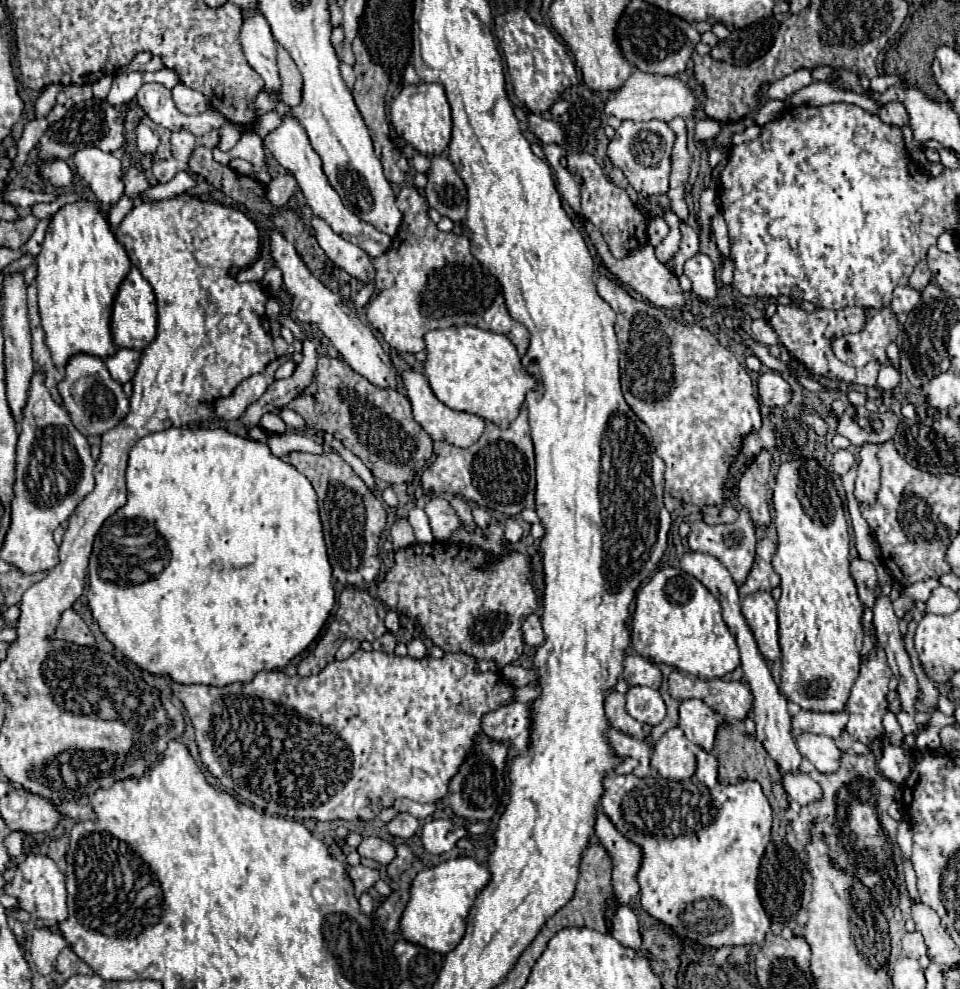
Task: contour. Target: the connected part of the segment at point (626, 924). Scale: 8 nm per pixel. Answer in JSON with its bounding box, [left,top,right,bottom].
[612,906,646,956]

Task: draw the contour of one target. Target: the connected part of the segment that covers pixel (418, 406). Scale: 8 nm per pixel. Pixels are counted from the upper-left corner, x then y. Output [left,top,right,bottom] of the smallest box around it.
[400,370,484,446]

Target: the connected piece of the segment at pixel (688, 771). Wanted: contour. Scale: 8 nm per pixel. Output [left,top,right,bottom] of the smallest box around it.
[650,728,696,780]

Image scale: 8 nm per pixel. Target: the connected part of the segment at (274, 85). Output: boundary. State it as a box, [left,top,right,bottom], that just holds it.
[240,8,280,92]

